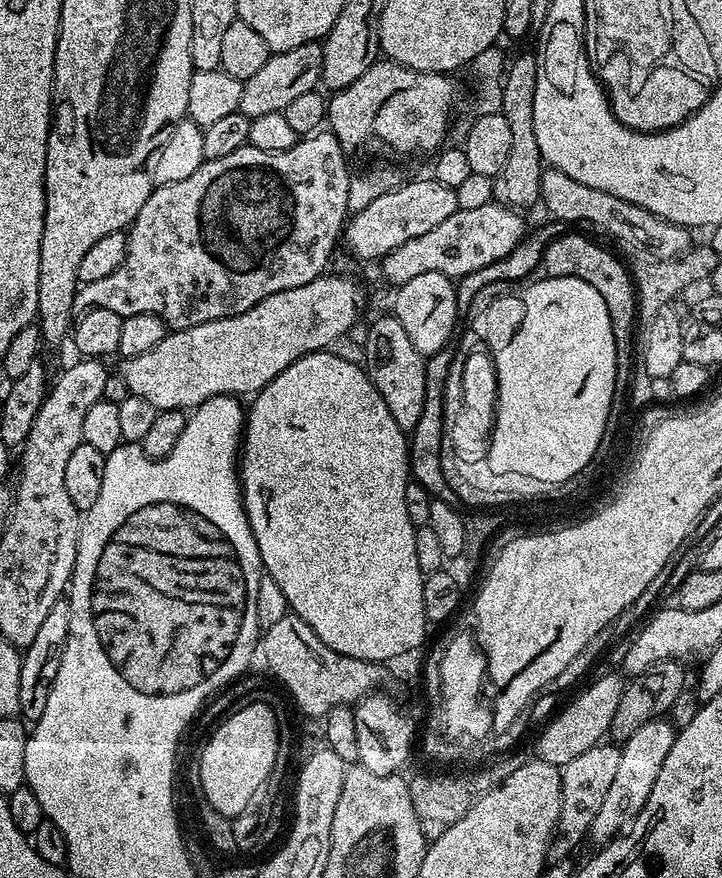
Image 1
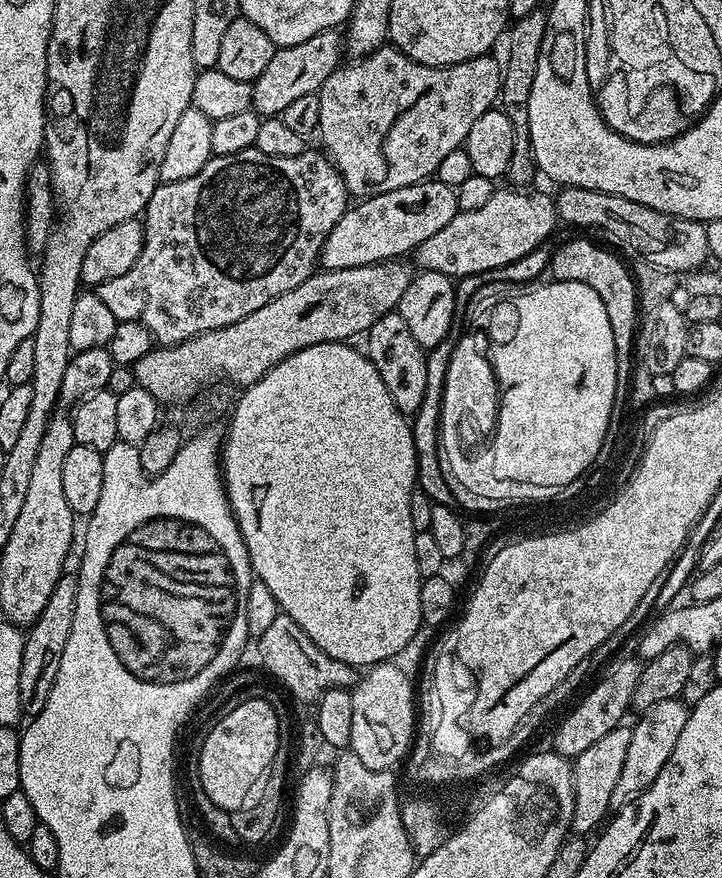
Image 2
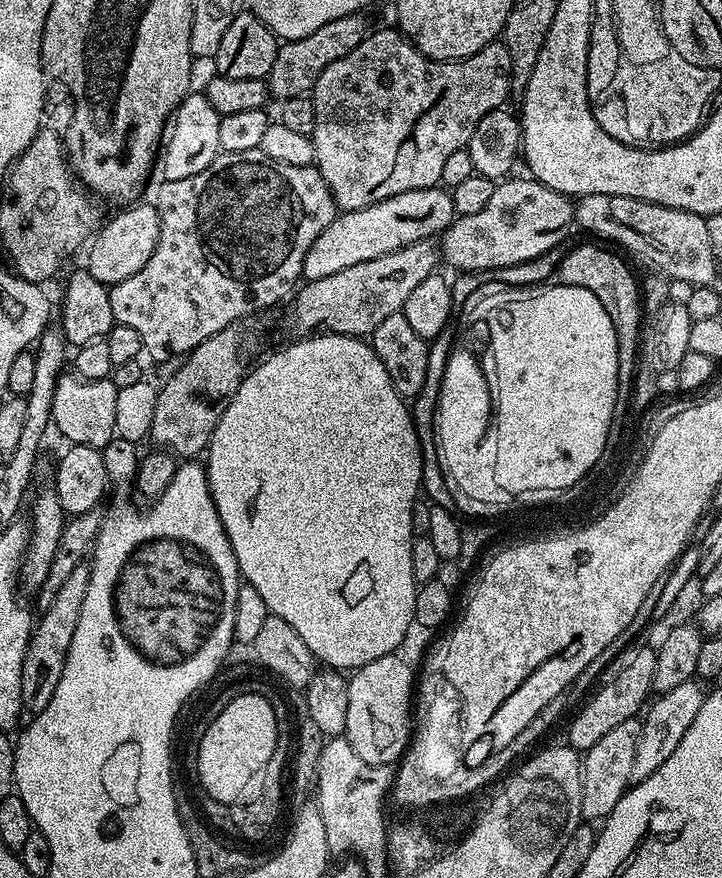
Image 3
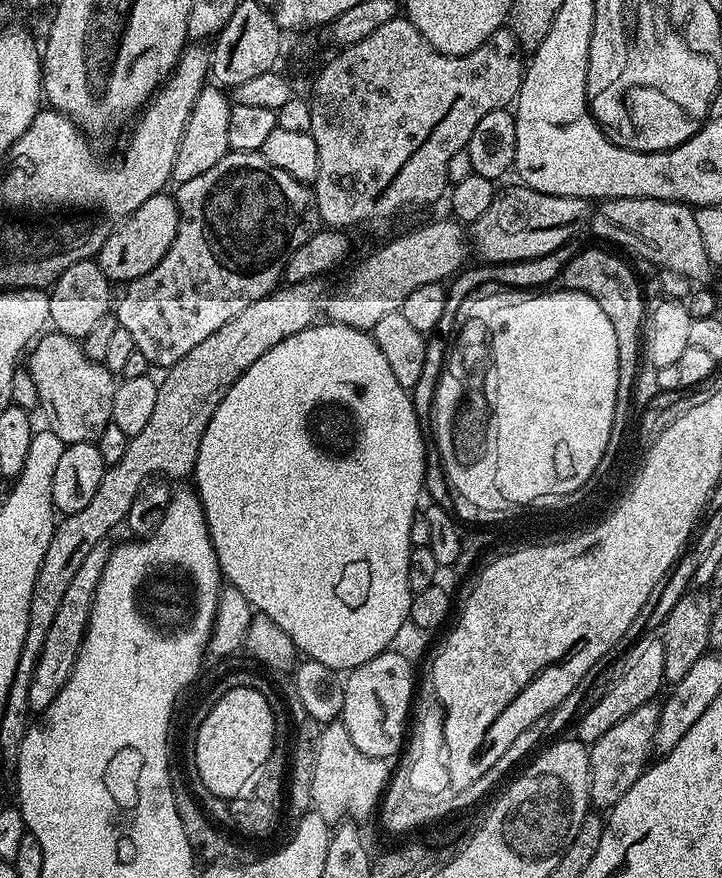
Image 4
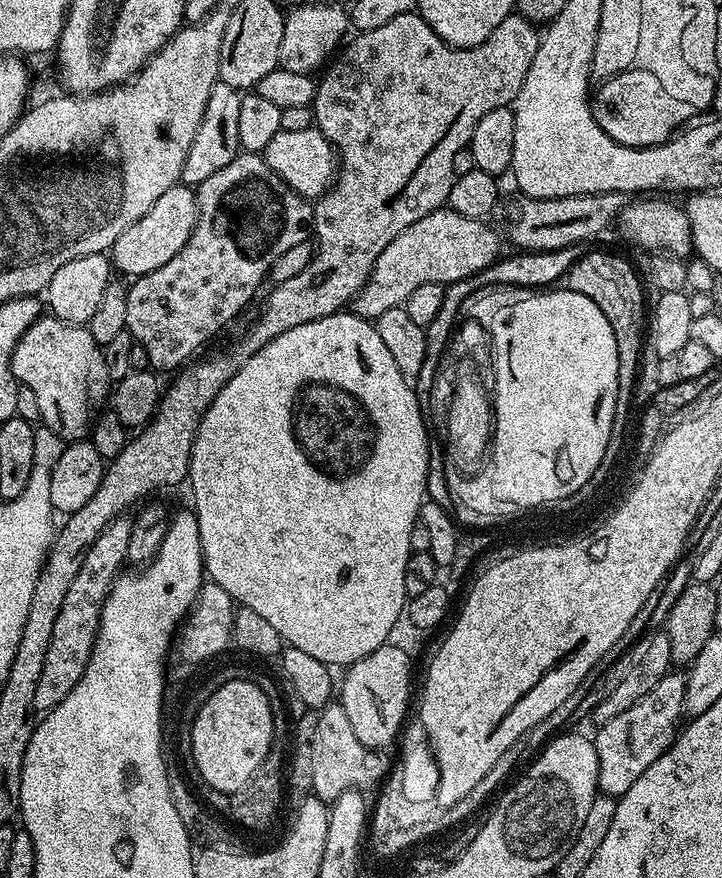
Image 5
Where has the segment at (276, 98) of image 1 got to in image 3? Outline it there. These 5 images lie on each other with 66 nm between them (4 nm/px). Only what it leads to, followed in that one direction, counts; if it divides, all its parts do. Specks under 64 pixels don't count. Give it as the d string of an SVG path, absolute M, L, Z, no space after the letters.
M360 12L350 14L346 18L338 18L334 22L326 22L326 26L314 30L314 34L306 34L306 38L289 40L281 43L276 49L274 66L268 71L266 83L268 91L277 101L283 102L295 96L311 93L314 82L330 62L338 62L354 46L362 43L370 31L370 25L363 20Z

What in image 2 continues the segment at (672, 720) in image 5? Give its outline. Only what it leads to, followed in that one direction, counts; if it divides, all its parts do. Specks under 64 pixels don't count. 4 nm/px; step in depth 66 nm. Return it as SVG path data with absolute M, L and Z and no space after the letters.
M628 726L610 730L610 734L598 738L598 742L592 743L587 750L582 750L582 754L571 761L574 778L573 833L595 833L609 819L610 797L614 794L614 786L618 786L618 778L622 778L622 766L626 766L626 750L630 750L631 733L631 727Z

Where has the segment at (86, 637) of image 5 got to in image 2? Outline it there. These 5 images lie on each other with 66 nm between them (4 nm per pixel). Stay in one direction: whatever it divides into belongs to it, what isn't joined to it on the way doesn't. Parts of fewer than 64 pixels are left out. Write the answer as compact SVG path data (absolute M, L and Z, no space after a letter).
M65 574L54 586L50 602L42 609L42 614L27 629L22 650L22 670L18 678L18 698L20 710L25 717L37 716L50 698L50 686L58 678L58 662L62 662L62 650L70 638L70 626L74 626L74 606L78 598L78 579L75 575Z

